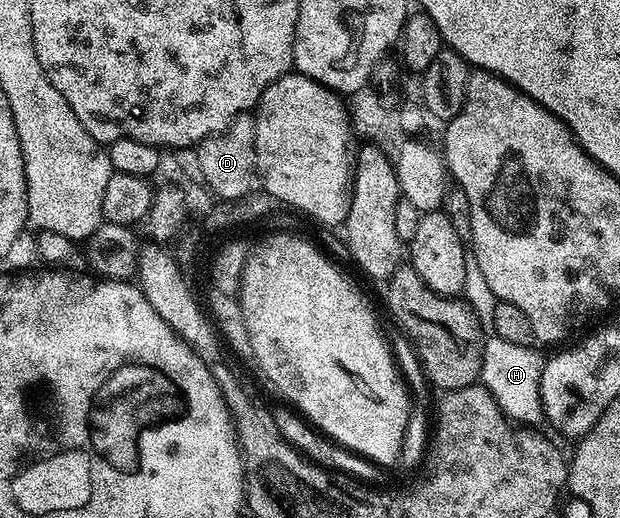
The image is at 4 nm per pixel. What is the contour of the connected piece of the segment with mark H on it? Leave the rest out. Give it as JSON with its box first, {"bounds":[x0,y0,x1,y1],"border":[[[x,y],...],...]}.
{"bounds":[480,335,544,426],"border":[[[491,335],[482,345],[482,375],[480,382],[496,398],[500,410],[507,420],[517,422],[522,426],[538,426],[542,424],[544,417],[542,414],[542,395],[540,394],[540,378],[542,377],[542,366],[544,363],[543,353],[538,353],[539,349],[534,346],[515,346],[512,342],[504,342],[504,338]]]}

